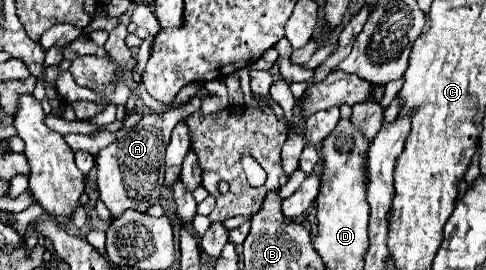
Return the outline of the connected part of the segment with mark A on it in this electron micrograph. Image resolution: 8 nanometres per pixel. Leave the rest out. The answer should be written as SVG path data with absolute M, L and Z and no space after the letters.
M196 95L180 107L166 109L166 113L144 115L136 123L134 129L120 129L116 133L116 139L94 155L94 163L96 163L96 171L98 171L96 183L98 183L100 199L106 203L112 217L120 217L126 209L136 209L136 211L144 213L146 207L150 207L152 203L156 203L160 199L162 187L164 187L164 171L162 171L164 151L168 147L172 129L182 119L186 119L188 115L198 111L200 103L202 103L202 95Z

